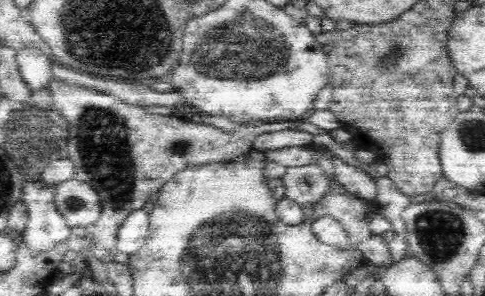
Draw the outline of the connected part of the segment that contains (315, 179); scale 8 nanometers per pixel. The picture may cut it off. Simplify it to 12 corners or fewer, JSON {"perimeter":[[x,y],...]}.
{"perimeter":[[317,164],[287,167],[285,197],[315,207],[330,181]]}

